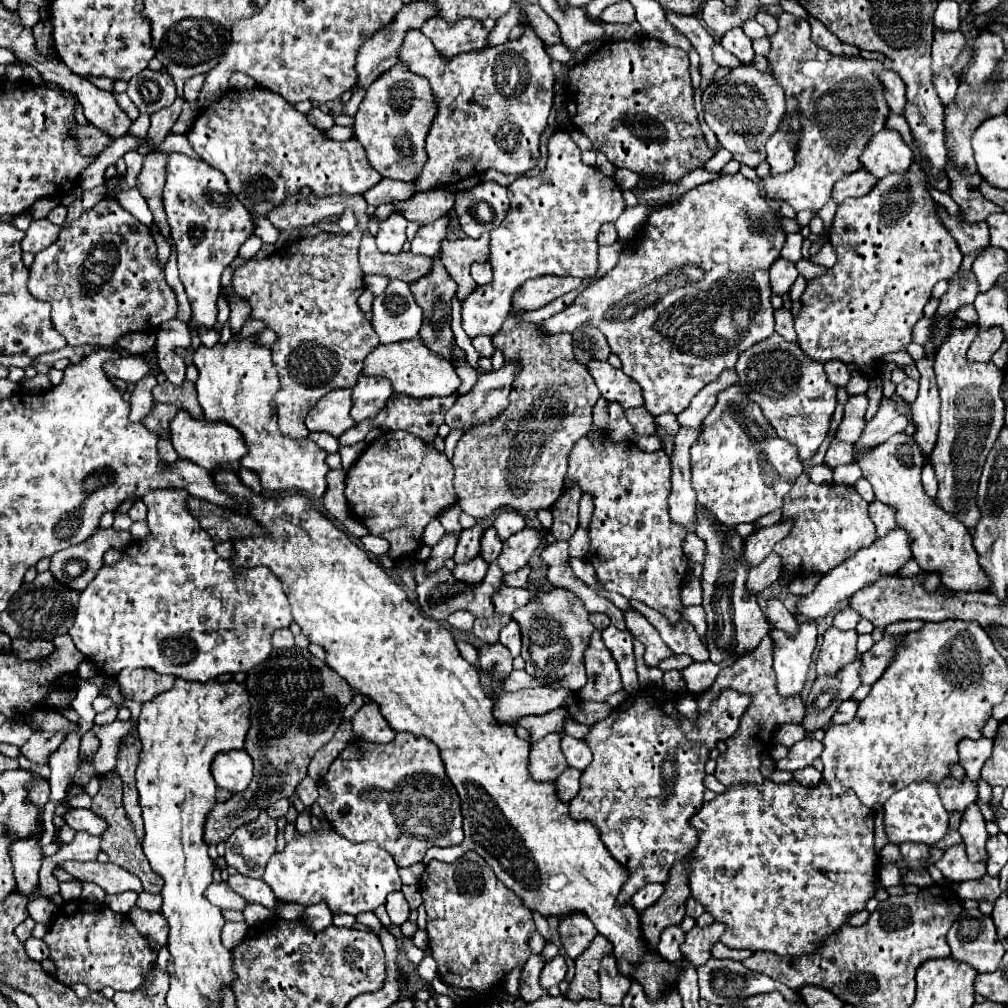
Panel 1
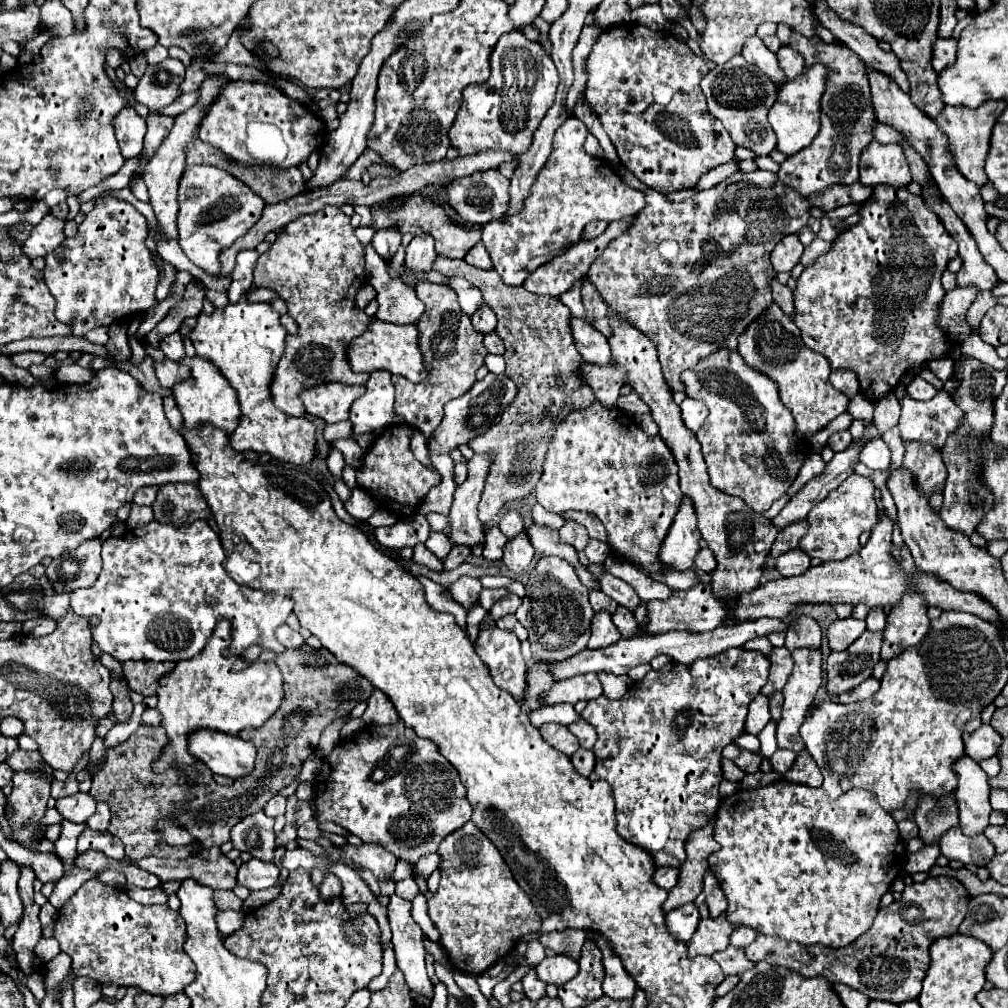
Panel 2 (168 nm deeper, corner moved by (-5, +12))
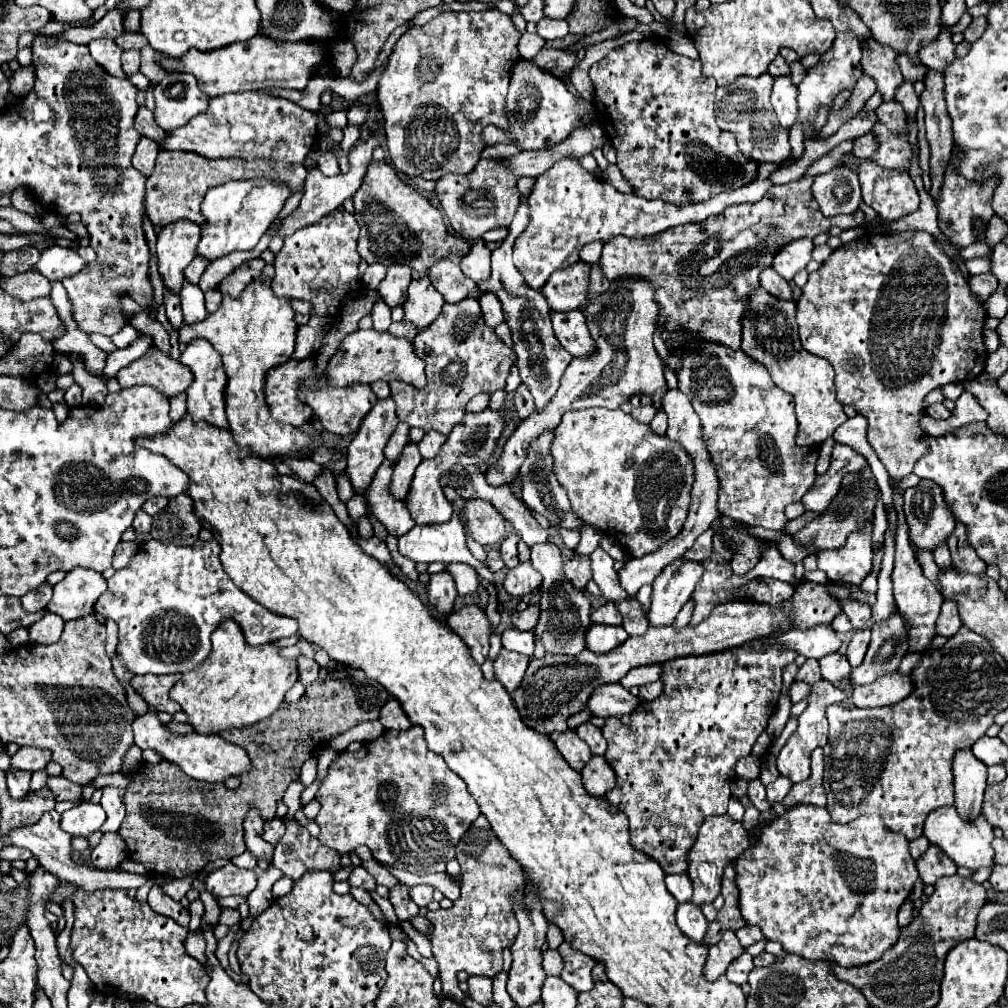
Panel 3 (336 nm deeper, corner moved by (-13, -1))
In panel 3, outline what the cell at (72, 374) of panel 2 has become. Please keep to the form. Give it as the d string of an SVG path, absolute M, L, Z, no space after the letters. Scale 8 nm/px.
M152 345L140 359L120 369L116 379L122 387L150 385L166 397L174 397L186 391L186 387L190 387L192 371Z

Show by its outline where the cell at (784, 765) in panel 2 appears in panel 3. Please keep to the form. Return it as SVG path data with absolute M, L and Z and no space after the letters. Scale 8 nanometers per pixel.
M780 777L780 779L776 779L774 783L770 783L770 785L766 787L766 799L768 799L768 803L770 803L770 805L782 803L782 799L784 799L786 793L790 791L790 787L792 787L792 781L786 779L786 777Z

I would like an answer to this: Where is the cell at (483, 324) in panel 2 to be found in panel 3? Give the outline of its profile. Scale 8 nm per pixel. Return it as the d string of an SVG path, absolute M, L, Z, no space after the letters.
M484 293L480 297L480 307L484 311L484 321L486 325L490 327L496 327L504 321L504 311L502 311L502 305L498 301L498 297L494 293Z

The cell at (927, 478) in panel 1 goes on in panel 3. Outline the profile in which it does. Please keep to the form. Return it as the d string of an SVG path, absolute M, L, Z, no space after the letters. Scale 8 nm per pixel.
M946 543L940 545L938 551L934 551L934 561L936 561L936 565L938 565L942 571L952 569L952 563L950 563L950 551L948 551L948 545L946 545Z

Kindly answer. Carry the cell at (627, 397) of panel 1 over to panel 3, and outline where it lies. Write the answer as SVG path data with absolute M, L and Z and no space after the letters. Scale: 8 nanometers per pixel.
M550 311L550 319L552 319L556 339L574 357L588 357L594 351L596 345L588 333L582 311L568 311L568 313Z

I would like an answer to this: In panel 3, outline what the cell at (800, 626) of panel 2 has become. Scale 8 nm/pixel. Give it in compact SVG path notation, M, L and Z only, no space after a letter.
M834 653L834 655L826 655L824 659L820 659L820 667L822 667L822 677L830 683L838 683L842 679L850 679L850 663L844 655Z

